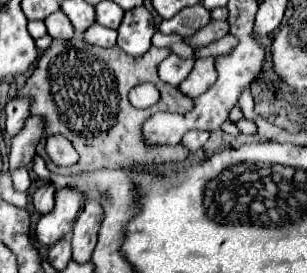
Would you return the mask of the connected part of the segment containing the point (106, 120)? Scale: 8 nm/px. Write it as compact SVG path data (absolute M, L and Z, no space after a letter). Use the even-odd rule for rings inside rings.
M75 36L71 40L53 40L51 48L43 52L37 68L27 78L19 96L33 96L31 114L43 116L47 120L45 134L61 134L65 136L73 148L79 152L79 162L67 168L55 166L45 152L45 138L37 144L37 154L47 162L47 168L55 174L77 176L81 172L93 170L127 170L137 168L143 160L153 160L153 154L163 154L163 164L181 162L187 158L187 150L183 146L175 148L149 148L141 142L141 124L155 112L189 112L193 108L193 100L185 96L179 88L159 80L157 64L169 56L169 50L151 46L143 56L133 58L125 54L119 46L99 48L91 46L83 40L83 36ZM141 82L155 84L161 92L161 100L149 110L137 110L129 104L127 94L133 86Z

